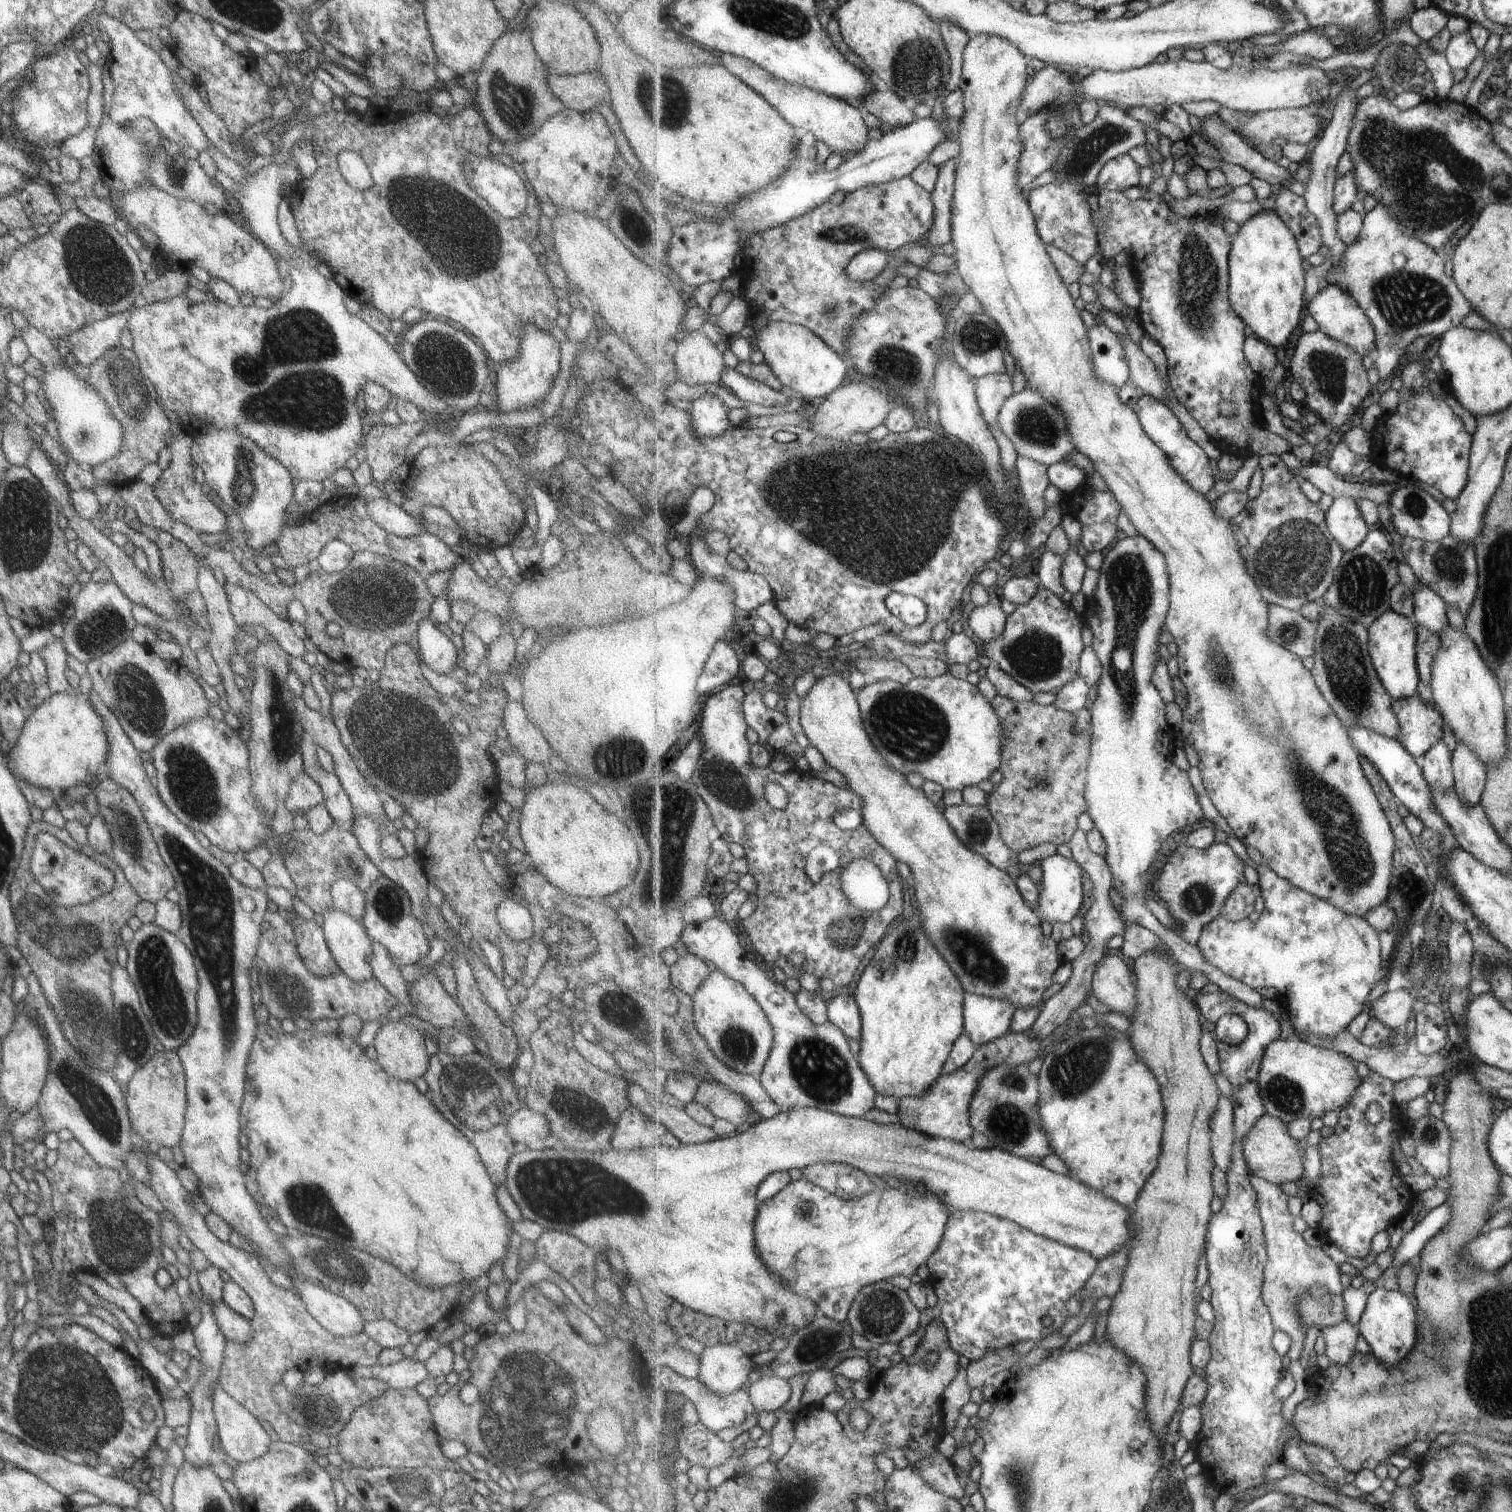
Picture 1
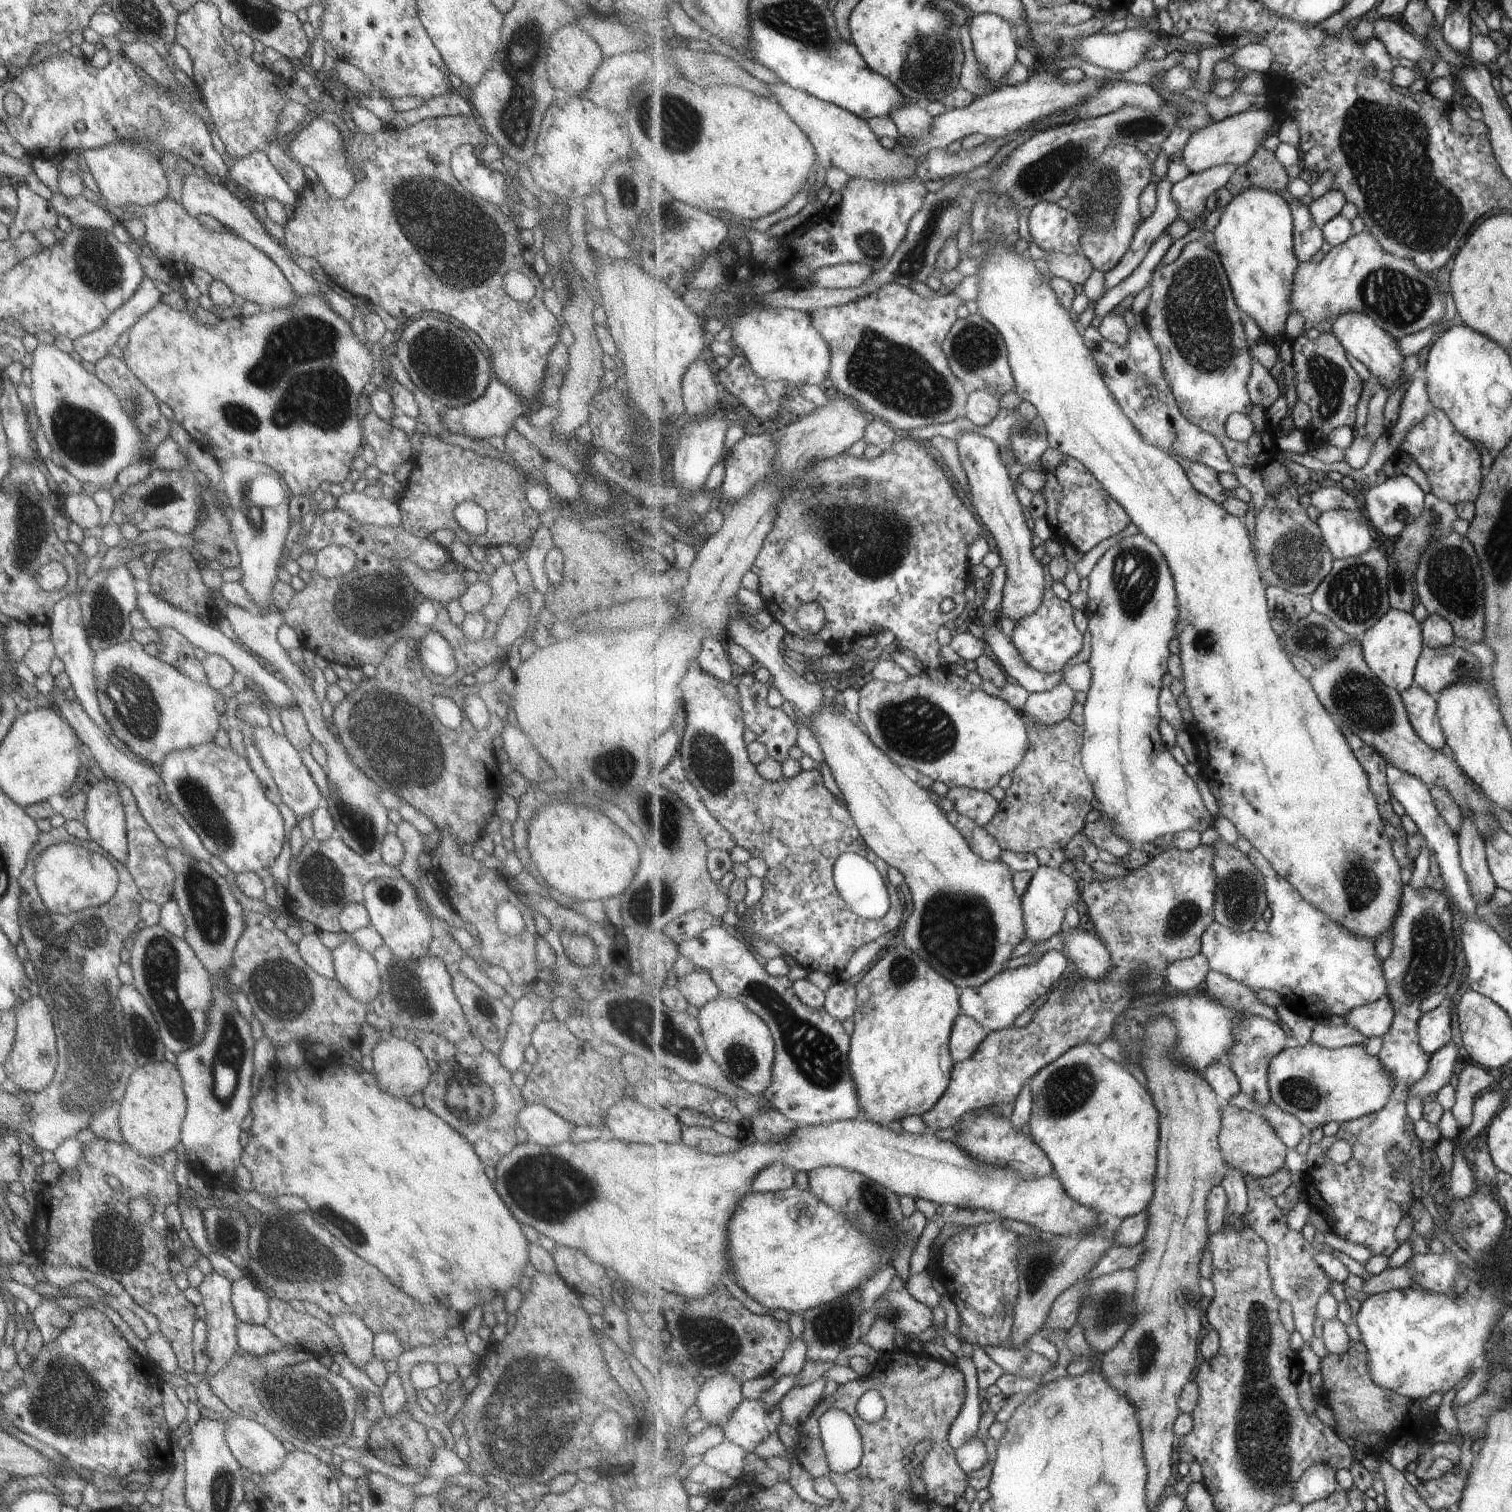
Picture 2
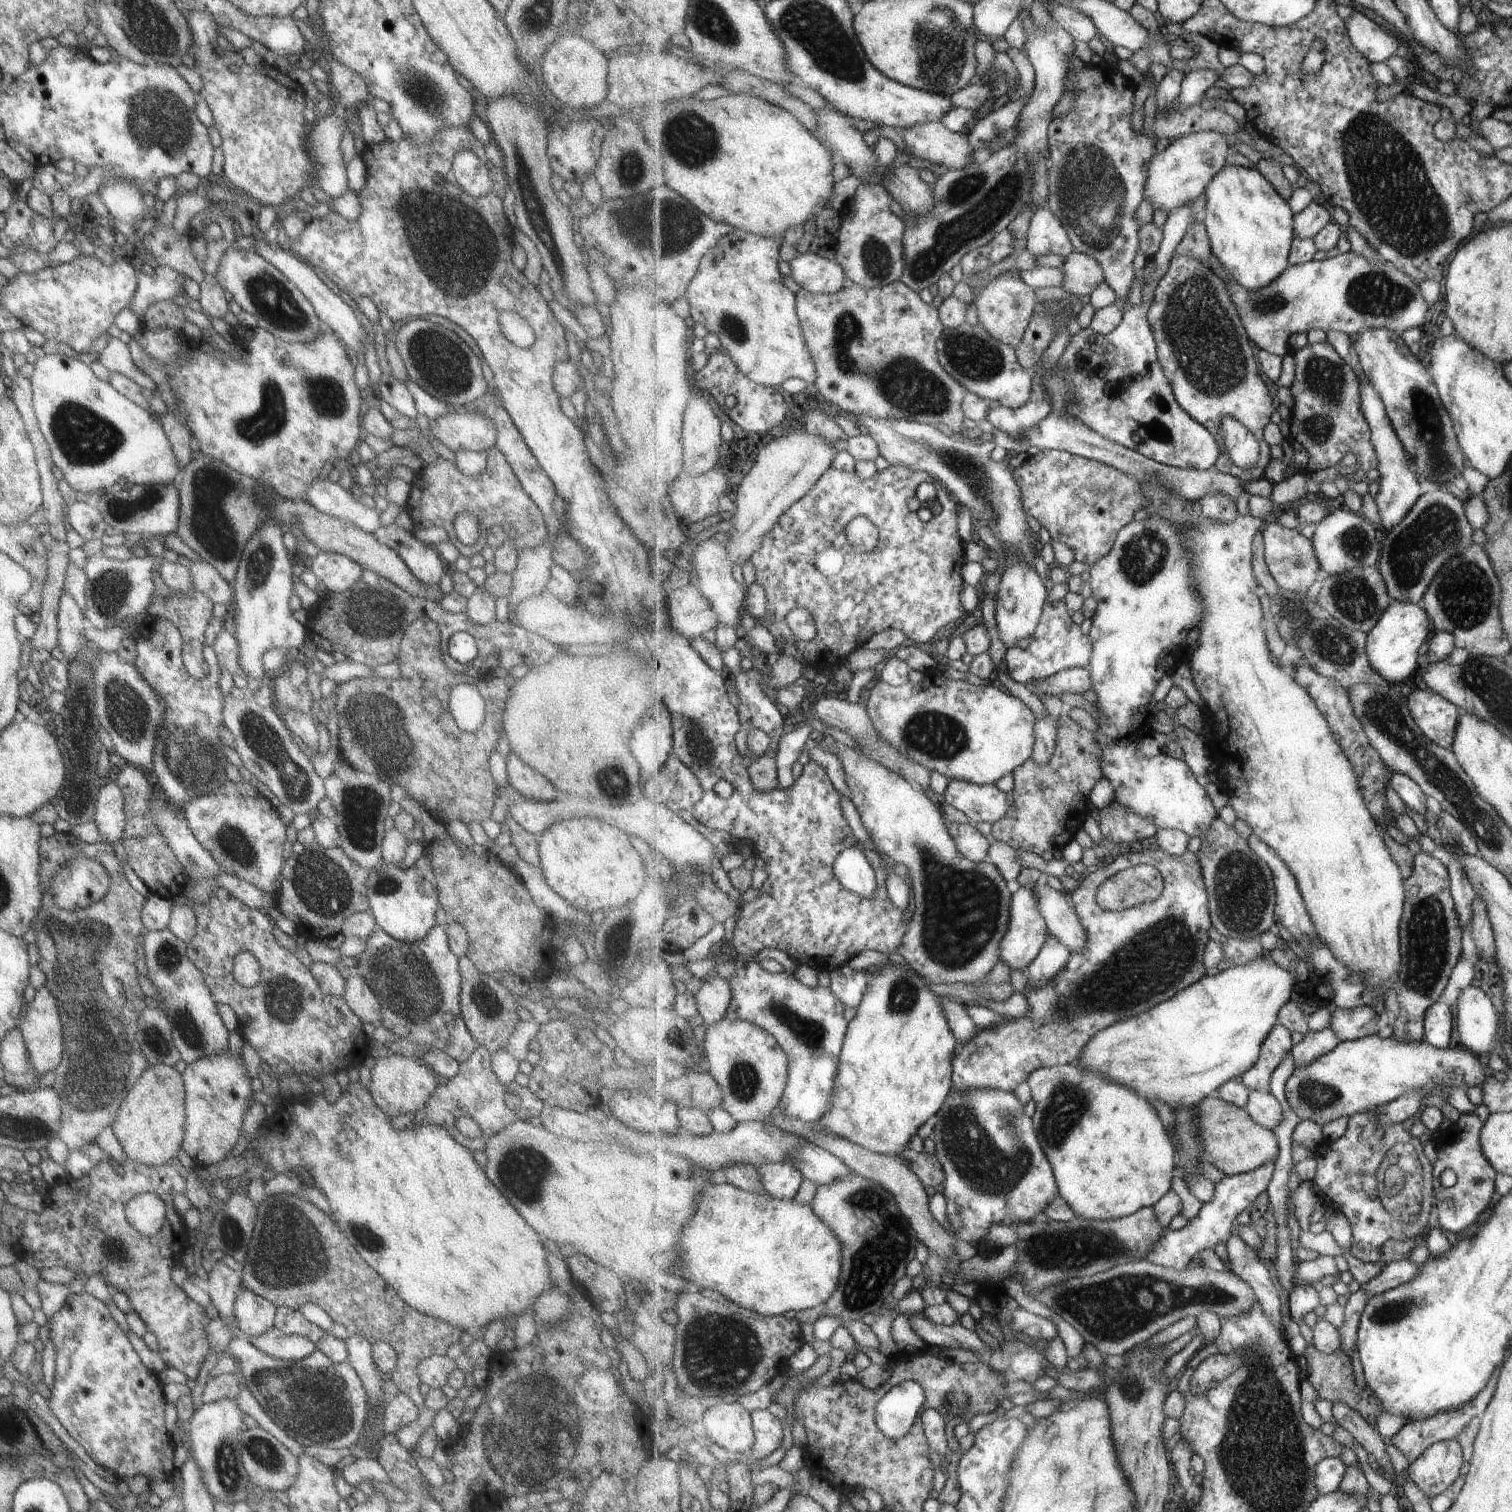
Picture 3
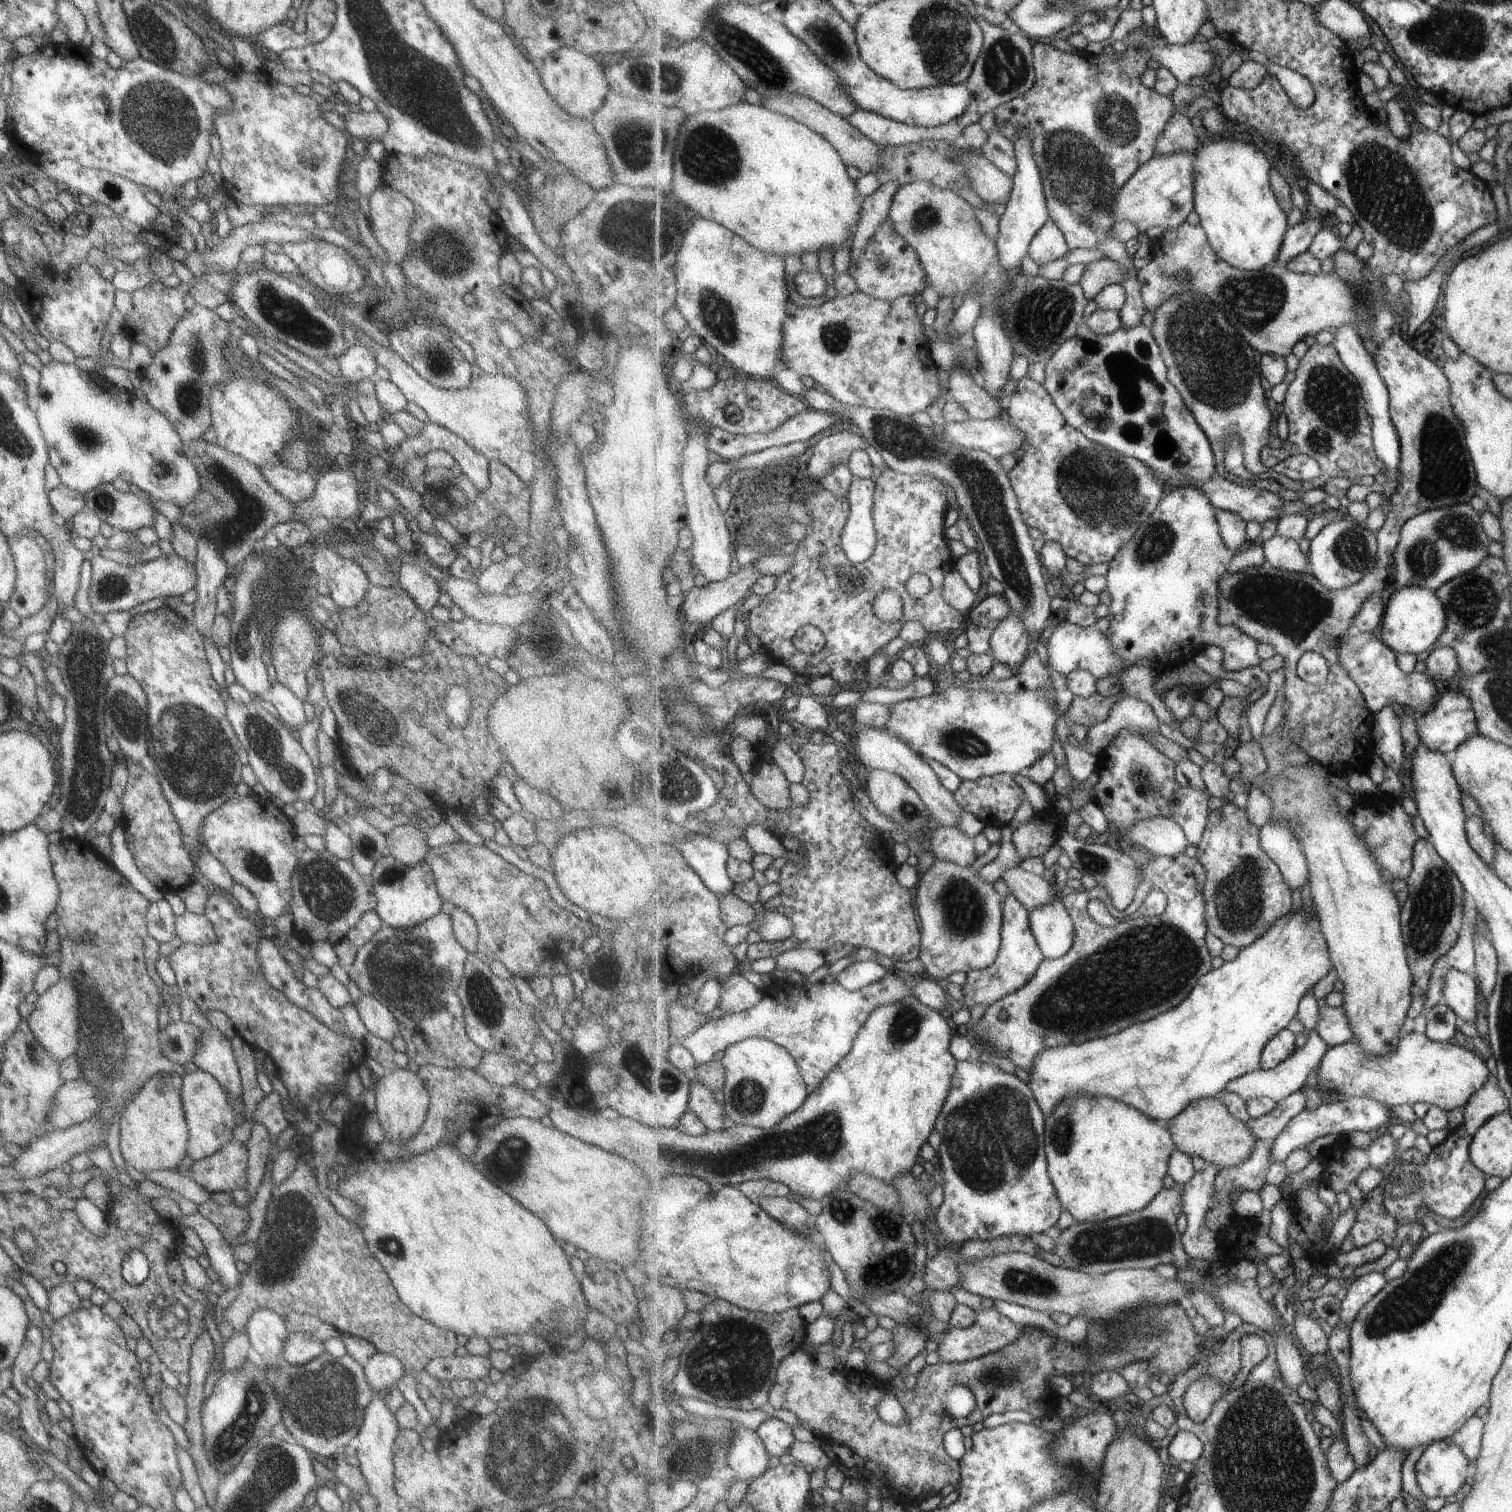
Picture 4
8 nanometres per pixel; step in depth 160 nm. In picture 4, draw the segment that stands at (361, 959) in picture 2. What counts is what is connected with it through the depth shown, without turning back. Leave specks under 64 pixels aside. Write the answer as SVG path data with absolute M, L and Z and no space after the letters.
M367 994L361 995L354 1007L369 1034L387 1041L388 1045L393 1036L398 1036L397 1021L384 1004L377 1002Z

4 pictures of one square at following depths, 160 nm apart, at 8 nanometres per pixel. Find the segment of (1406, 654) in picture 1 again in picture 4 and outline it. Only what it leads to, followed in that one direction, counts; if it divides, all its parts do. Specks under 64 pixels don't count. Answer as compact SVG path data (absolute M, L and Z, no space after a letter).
M1406 586L1393 593L1386 605L1381 624L1381 640L1394 650L1401 653L1423 654L1435 648L1448 625L1448 610L1436 591L1422 586Z

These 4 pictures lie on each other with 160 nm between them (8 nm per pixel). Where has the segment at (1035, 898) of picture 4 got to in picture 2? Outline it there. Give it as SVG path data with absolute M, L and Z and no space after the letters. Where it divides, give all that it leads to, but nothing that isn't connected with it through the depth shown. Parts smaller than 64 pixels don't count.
M1065 926L1063 952L1070 959L1072 968L1085 972L1091 980L1105 980L1113 970L1113 958L1108 947L1100 942L1096 934L1081 932L1079 928Z

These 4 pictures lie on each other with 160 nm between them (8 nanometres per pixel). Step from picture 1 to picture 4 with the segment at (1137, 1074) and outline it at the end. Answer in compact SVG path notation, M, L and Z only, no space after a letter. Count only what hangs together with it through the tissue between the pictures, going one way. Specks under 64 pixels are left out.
M1078 1095L1077 1097L1069 1097L1062 1100L1055 1109L1053 1114L1046 1117L1046 1157L1048 1158L1049 1176L1052 1178L1057 1194L1063 1206L1063 1211L1069 1212L1073 1218L1076 1218L1079 1223L1083 1221L1088 1223L1096 1223L1114 1219L1129 1213L1134 1213L1144 1208L1153 1202L1153 1199L1163 1190L1163 1180L1168 1174L1169 1161L1172 1154L1177 1148L1174 1145L1172 1134L1168 1131L1165 1123L1158 1123L1156 1120L1149 1118L1140 1110L1126 1105L1117 1099L1109 1097L1089 1097L1088 1095Z

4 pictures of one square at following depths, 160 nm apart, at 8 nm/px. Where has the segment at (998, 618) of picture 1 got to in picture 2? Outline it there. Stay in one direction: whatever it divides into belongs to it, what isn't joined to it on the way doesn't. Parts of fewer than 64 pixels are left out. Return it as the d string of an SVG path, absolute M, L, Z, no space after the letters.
M998 620L992 627L983 624L982 639L988 646L988 652L996 657L1002 668L1029 694L1049 692L1059 684L1059 680L1064 678L1061 672L1057 674L1044 674L1035 670L1023 660L1021 652L1015 647L1011 638L1003 634Z

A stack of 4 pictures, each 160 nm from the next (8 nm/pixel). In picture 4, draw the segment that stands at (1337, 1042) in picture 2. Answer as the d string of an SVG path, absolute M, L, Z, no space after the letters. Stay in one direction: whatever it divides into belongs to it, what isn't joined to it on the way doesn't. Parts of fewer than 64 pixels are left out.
M1316 1030L1309 1031L1306 1035L1307 1042L1305 1046L1293 1053L1291 1058L1284 1060L1283 1063L1275 1068L1269 1070L1261 1069L1232 1080L1220 1093L1216 1094L1216 1098L1222 1101L1224 1095L1233 1093L1238 1094L1245 1100L1257 1097L1271 1097L1279 1102L1279 1100L1283 1100L1289 1095L1300 1091L1305 1086L1309 1074L1321 1064L1325 1053L1330 1049L1324 1038L1321 1038L1321 1035Z

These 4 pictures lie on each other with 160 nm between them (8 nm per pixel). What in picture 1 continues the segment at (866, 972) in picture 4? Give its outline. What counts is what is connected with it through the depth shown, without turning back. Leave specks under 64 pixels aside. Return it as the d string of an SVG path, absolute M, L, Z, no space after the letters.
M839 994L828 998L829 1021L838 1026L849 1038L860 1040L862 1033L862 1014L851 994Z

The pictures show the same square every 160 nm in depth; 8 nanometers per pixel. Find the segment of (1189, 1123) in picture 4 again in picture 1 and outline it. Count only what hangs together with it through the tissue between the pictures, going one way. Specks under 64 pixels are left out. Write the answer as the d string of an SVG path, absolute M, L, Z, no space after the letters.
M1273 1115L1261 1117L1244 1138L1244 1155L1254 1176L1278 1185L1299 1180L1305 1174L1298 1140L1289 1134L1287 1124Z

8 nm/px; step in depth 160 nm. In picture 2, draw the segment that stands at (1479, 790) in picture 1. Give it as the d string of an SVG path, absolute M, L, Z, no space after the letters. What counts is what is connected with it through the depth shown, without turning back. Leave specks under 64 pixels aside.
M1462 814L1461 820L1463 822L1458 839L1465 874L1469 876L1473 898L1477 898L1479 904L1488 904L1498 887L1489 868L1485 841L1477 830L1477 824L1473 824L1475 820L1471 816Z

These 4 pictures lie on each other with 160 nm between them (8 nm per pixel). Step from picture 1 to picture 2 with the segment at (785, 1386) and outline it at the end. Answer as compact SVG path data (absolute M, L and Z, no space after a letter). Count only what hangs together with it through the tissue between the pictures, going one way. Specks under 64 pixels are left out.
M822 1375L806 1387L795 1387L787 1392L780 1404L783 1422L792 1425L803 1423L820 1403L827 1382L829 1380Z

